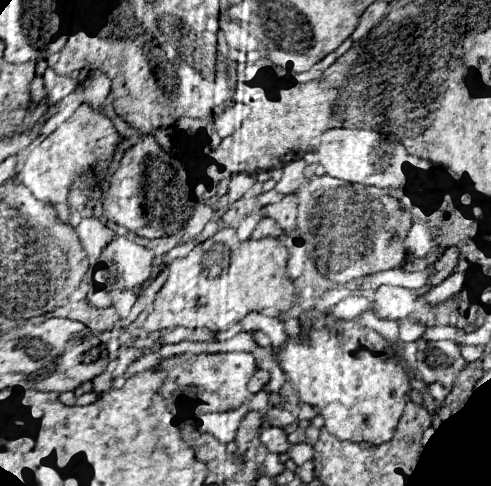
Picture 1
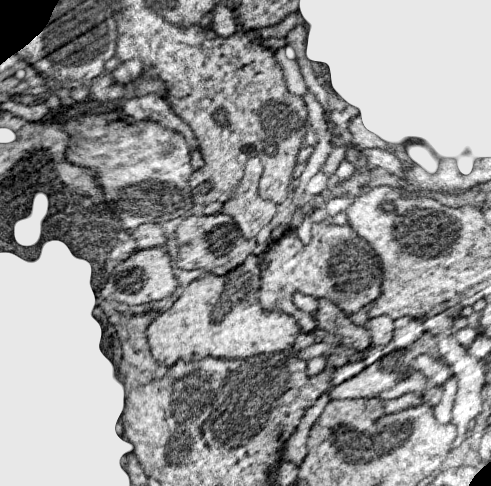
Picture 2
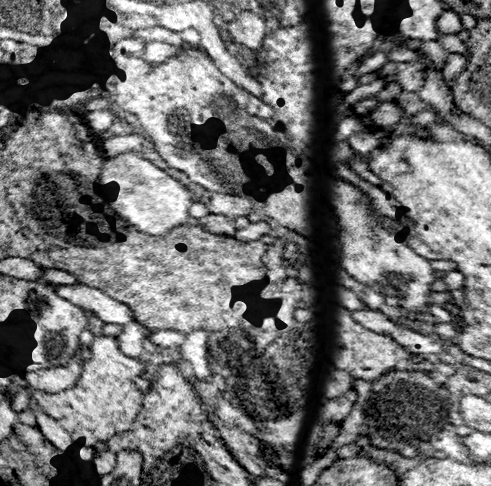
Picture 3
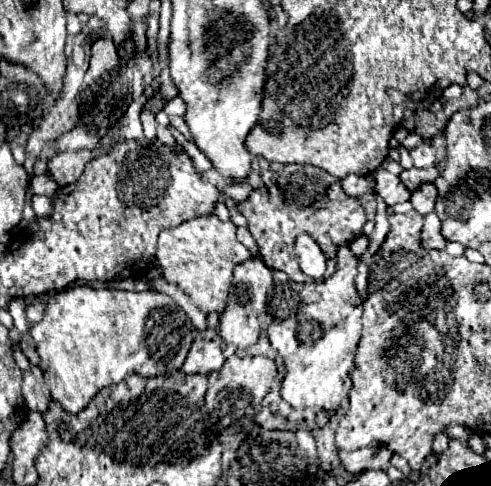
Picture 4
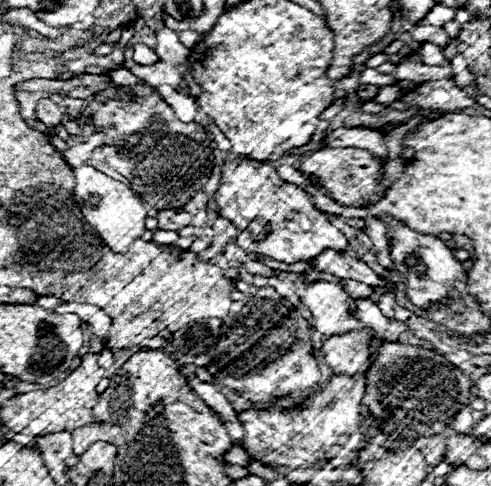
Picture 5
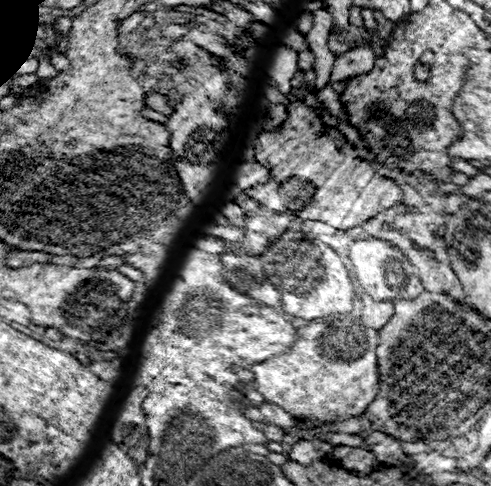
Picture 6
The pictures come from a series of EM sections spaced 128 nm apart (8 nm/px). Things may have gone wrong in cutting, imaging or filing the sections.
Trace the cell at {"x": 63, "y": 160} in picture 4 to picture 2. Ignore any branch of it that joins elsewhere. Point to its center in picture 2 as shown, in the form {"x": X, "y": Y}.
{"x": 315, "y": 183}

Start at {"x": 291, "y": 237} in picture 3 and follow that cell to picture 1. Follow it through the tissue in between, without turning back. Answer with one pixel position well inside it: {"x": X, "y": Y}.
{"x": 263, "y": 227}

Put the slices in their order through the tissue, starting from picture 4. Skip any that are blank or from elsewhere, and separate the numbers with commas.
4, 2, 6, 1, 5, 3

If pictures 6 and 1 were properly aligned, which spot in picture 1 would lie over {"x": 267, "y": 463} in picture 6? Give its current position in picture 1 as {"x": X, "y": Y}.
{"x": 42, "y": 52}

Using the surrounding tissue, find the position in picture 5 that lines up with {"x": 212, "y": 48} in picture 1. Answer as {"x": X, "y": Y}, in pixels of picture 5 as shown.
{"x": 112, "y": 374}

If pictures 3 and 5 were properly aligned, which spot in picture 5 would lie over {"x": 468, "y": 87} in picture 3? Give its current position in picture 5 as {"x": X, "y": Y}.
{"x": 473, "y": 70}

